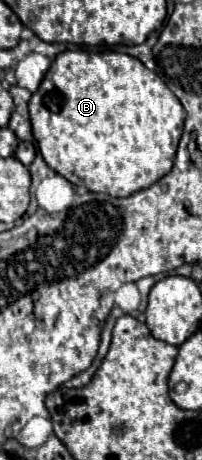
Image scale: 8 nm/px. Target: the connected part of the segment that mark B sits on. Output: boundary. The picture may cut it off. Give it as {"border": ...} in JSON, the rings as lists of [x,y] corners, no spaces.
{"border":[[[86,49],[66,50],[60,53],[46,77],[42,79],[38,91],[32,95],[30,99],[30,121],[32,121],[32,135],[38,141],[38,149],[44,157],[44,161],[62,177],[66,177],[72,185],[84,185],[94,193],[106,193],[112,197],[128,197],[140,189],[150,187],[152,183],[156,183],[158,179],[162,179],[170,169],[172,169],[172,161],[174,161],[174,153],[178,149],[178,141],[182,135],[182,127],[184,127],[184,117],[186,111],[182,107],[182,103],[178,101],[178,97],[166,87],[166,83],[150,69],[146,69],[136,57],[130,57],[126,53],[116,53],[116,51],[86,51]]]}

